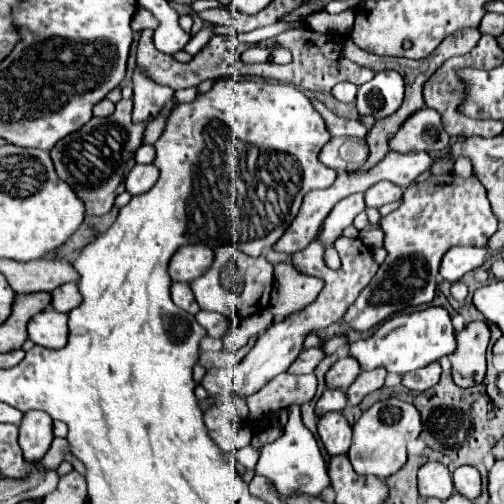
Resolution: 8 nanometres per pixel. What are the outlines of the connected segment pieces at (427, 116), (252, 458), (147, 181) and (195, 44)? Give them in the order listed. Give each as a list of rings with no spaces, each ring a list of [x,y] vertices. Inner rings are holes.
[[[420,108],[390,136],[390,148],[394,152],[442,152],[448,148],[450,136],[442,128],[438,112],[432,108]]]
[[[248,445],[235,452],[236,459],[240,463],[257,463],[260,451],[251,445]]]
[[[136,164],[130,170],[130,174],[128,174],[126,182],[124,182],[126,184],[126,192],[142,194],[142,192],[150,190],[156,180],[158,180],[158,168],[156,166],[152,166],[152,164],[148,164],[148,166]]]
[[[204,22],[204,28],[202,28],[200,32],[196,32],[196,34],[192,34],[192,38],[190,38],[190,42],[184,46],[184,50],[194,56],[194,54],[198,52],[198,48],[202,48],[212,36],[214,36],[214,24]]]

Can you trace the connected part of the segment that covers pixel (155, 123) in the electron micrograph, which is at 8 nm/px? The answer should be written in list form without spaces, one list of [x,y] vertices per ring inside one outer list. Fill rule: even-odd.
[[[170,102],[170,104],[166,104],[166,108],[162,110],[162,114],[160,114],[160,116],[156,116],[152,122],[148,122],[148,124],[146,124],[142,144],[154,144],[154,140],[158,140],[158,138],[160,138],[160,134],[162,134],[162,130],[164,130],[164,120],[166,120],[166,114],[168,114],[168,110],[170,110],[170,108],[172,108],[172,102]]]

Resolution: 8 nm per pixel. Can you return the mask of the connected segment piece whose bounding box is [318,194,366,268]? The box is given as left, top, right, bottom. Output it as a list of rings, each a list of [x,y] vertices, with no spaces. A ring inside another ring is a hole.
[[[354,194],[354,196],[348,196],[344,200],[340,200],[334,210],[328,214],[324,226],[322,226],[322,232],[318,234],[318,240],[326,246],[326,264],[330,268],[340,268],[340,258],[338,254],[332,250],[332,242],[342,234],[342,230],[346,226],[352,224],[352,220],[366,208],[364,204],[364,194]]]

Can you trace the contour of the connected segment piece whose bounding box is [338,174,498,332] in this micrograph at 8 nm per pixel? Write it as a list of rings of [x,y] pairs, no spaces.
[[[456,174],[430,176],[420,184],[410,184],[398,210],[380,220],[384,230],[384,248],[388,256],[380,264],[372,282],[360,292],[358,300],[338,320],[356,332],[368,332],[378,322],[404,308],[428,304],[436,292],[436,278],[442,256],[452,246],[486,246],[498,228],[498,220],[490,210],[486,188],[476,176],[464,180]]]

